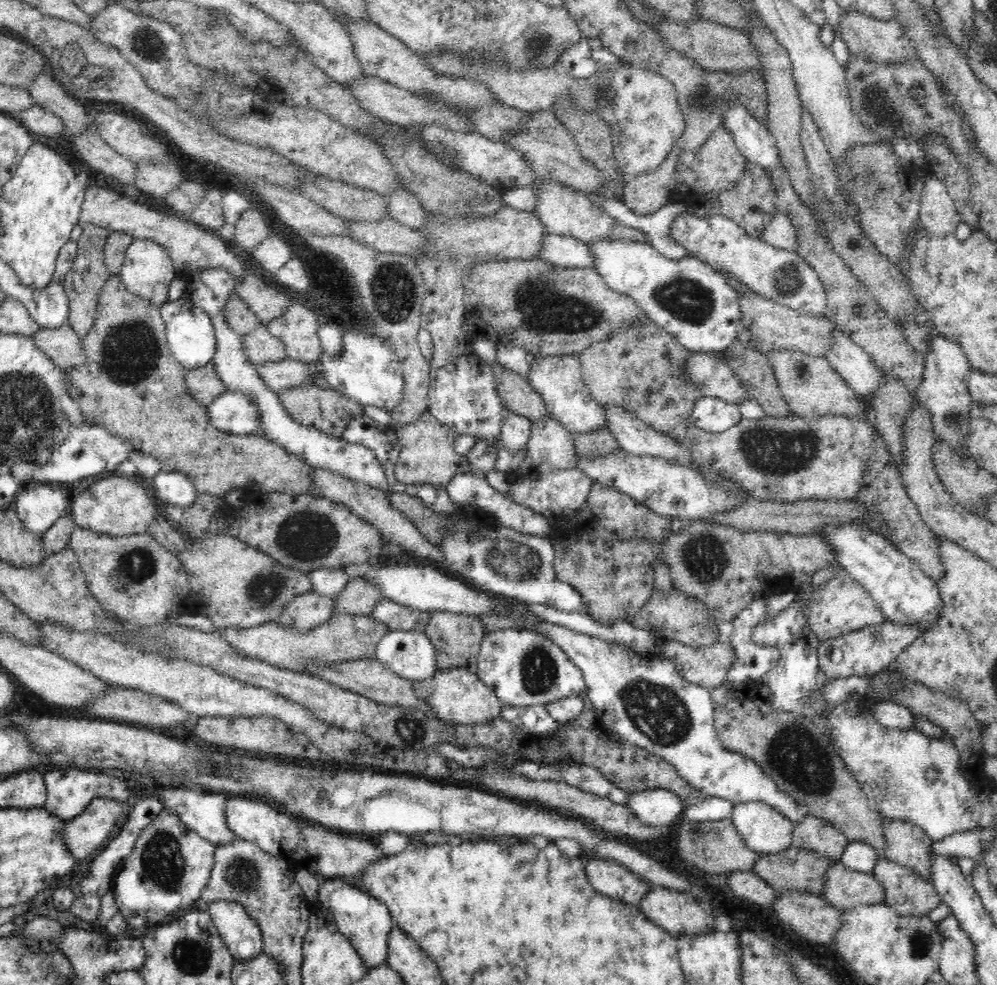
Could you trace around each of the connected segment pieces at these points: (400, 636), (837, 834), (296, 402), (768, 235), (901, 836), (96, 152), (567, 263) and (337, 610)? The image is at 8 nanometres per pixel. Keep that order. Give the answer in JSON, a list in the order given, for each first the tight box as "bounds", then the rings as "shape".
[{"bounds":[375,631,439,679],"shape":[[[388,631],[375,651],[378,661],[405,679],[429,679],[439,671],[434,647],[424,632]]]},{"bounds":[791,815,850,862],"shape":[[[810,815],[795,826],[791,844],[836,862],[841,860],[850,843],[843,832],[832,827],[826,820]]]},{"bounds":[278,383,364,437],"shape":[[[306,383],[306,385],[296,388],[286,388],[286,390],[278,393],[278,397],[280,397],[282,407],[288,411],[294,421],[302,423],[304,426],[315,428],[330,437],[343,437],[346,424],[350,420],[364,416],[364,405],[357,400],[350,400],[337,390],[322,389],[311,383]]]},{"bounds":[761,211,798,251],"shape":[[[776,211],[774,218],[766,225],[761,239],[774,248],[796,251],[798,248],[798,229],[792,217],[784,211]]]},{"bounds":[884,818,933,880],"shape":[[[884,818],[885,859],[913,870],[923,880],[932,880],[933,840],[918,826]]]},{"bounds":[70,128,136,184],"shape":[[[88,128],[86,132],[78,134],[70,139],[74,142],[76,150],[82,156],[82,160],[92,166],[94,170],[100,170],[108,176],[118,178],[122,184],[135,184],[136,166],[133,160],[123,157],[116,152],[94,128]]]},{"bounds":[537,233,594,268],"shape":[[[547,233],[537,258],[562,268],[594,268],[594,253],[590,251],[590,245],[562,234]]]},{"bounds":[334,577,382,615],"shape":[[[354,577],[337,597],[335,597],[334,615],[370,614],[376,603],[382,599],[378,587],[370,585],[365,578]]]}]

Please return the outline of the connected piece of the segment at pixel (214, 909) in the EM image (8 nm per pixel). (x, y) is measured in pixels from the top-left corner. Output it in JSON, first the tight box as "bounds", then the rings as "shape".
{"bounds":[207,900,263,960],"shape":[[[217,900],[208,903],[207,911],[235,960],[252,959],[263,951],[261,929],[242,904]]]}

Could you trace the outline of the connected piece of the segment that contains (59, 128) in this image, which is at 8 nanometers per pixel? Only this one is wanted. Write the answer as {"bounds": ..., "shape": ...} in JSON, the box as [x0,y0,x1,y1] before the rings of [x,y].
{"bounds":[17,105,64,140],"shape":[[[35,105],[28,111],[20,112],[17,118],[38,140],[52,138],[56,134],[64,136],[63,120],[39,105]]]}

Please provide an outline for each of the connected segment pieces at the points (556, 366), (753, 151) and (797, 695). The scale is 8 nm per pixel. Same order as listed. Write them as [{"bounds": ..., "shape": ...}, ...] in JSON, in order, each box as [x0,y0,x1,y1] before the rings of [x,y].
[{"bounds":[530,355,607,434],"shape":[[[538,355],[533,361],[530,364],[530,383],[544,399],[546,409],[554,420],[563,424],[573,434],[607,428],[606,413],[590,396],[590,391],[584,384],[581,363],[576,355]]]},{"bounds":[724,105,782,173],"shape":[[[744,105],[727,109],[724,113],[724,127],[732,133],[739,151],[747,158],[747,162],[760,164],[768,173],[782,163],[774,136]]]},{"bounds":[752,602,828,724],"shape":[[[796,602],[780,610],[772,620],[757,623],[752,628],[752,640],[760,646],[776,646],[780,651],[779,663],[768,674],[765,674],[760,695],[752,697],[758,710],[764,715],[791,712],[798,717],[814,718],[823,724],[822,714],[828,710],[822,699],[821,673],[819,670],[818,647],[820,641],[804,613]]]}]

